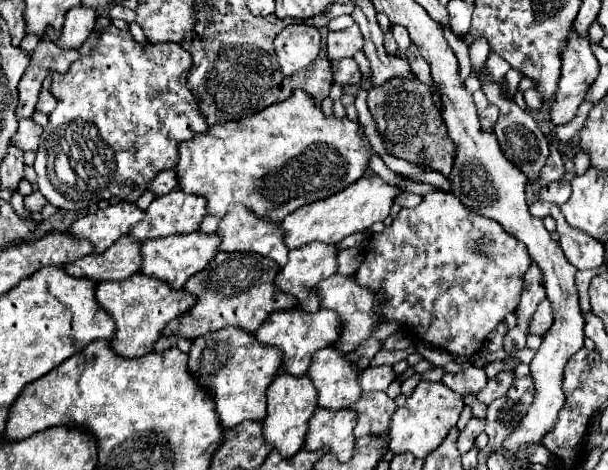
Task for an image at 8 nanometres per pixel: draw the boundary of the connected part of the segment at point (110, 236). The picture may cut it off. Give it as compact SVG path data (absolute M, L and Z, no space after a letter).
M118 202L116 206L108 206L98 210L96 214L88 214L78 218L70 226L70 234L76 238L86 238L94 244L94 252L106 252L120 236L128 234L134 224L144 218L144 212L136 206L136 202Z

